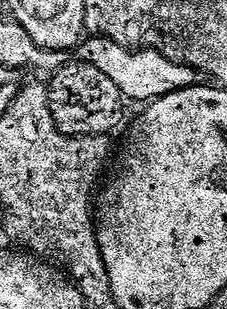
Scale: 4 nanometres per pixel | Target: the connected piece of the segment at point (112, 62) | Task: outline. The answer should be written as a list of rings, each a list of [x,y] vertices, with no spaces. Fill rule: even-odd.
[[[91,36],[87,38],[87,47],[88,53],[79,52],[77,54],[77,62],[96,67],[110,78],[122,95],[131,102],[134,100],[151,103],[168,94],[174,94],[178,90],[190,89],[200,81],[200,75],[194,69],[166,59],[164,55],[160,55],[154,49],[131,50],[107,37]],[[174,72],[186,75],[188,78],[174,82]]]

